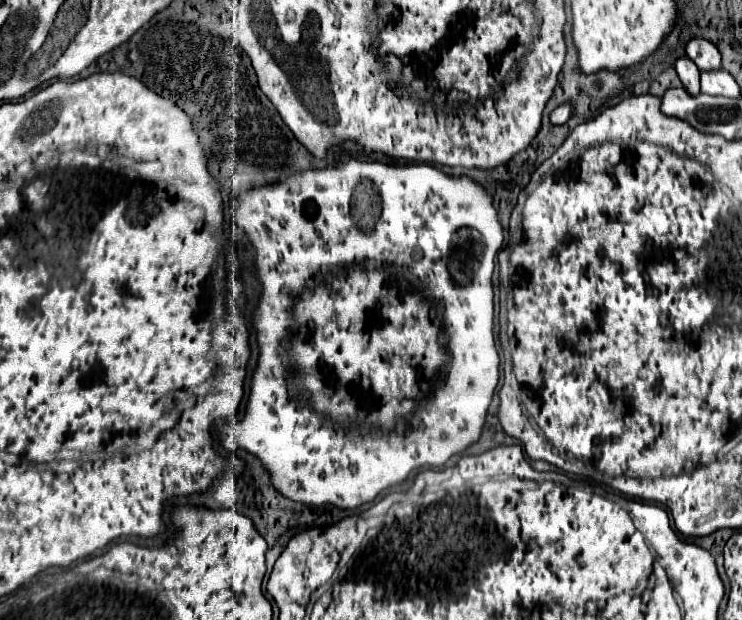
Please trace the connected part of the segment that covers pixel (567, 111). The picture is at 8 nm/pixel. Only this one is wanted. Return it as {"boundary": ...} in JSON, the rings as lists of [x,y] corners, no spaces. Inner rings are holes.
{"boundary":[[[561,104],[559,108],[555,108],[555,110],[551,112],[549,120],[551,120],[551,124],[559,126],[559,124],[565,124],[565,122],[569,120],[569,116],[571,116],[571,104]]]}

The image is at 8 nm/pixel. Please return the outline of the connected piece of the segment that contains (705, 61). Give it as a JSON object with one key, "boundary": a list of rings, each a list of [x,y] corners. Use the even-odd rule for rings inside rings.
{"boundary":[[[695,38],[687,44],[687,56],[697,64],[701,72],[721,70],[721,54],[709,40]]]}

